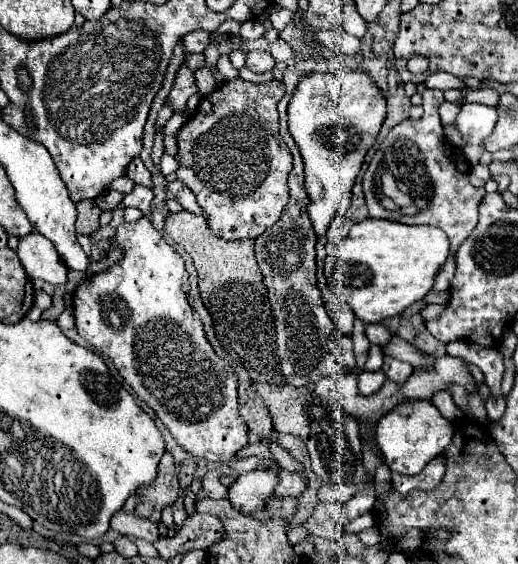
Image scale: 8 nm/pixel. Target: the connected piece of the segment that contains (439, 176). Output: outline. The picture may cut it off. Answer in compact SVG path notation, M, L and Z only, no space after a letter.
M423 91L425 115L419 121L405 119L389 131L365 171L363 191L371 217L399 221L405 225L439 227L447 233L451 255L455 255L455 249L477 225L477 207L485 189L477 189L469 183L469 163L465 161L465 155L451 147L443 135L439 121L439 105L443 101L443 91Z

